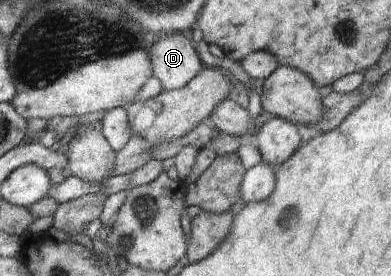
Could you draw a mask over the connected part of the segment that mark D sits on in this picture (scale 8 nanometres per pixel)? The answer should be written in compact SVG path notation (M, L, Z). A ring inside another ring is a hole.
M180 32L157 39L149 50L149 56L153 64L153 76L162 83L162 91L190 83L202 68L198 52Z

